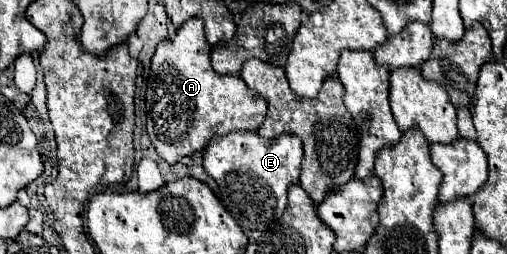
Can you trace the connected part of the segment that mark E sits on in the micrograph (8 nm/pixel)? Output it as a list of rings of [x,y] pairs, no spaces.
[[[230,132],[220,140],[210,140],[204,150],[204,170],[216,180],[220,202],[244,230],[266,230],[284,214],[286,190],[298,184],[302,156],[298,136],[264,140],[258,132]]]

